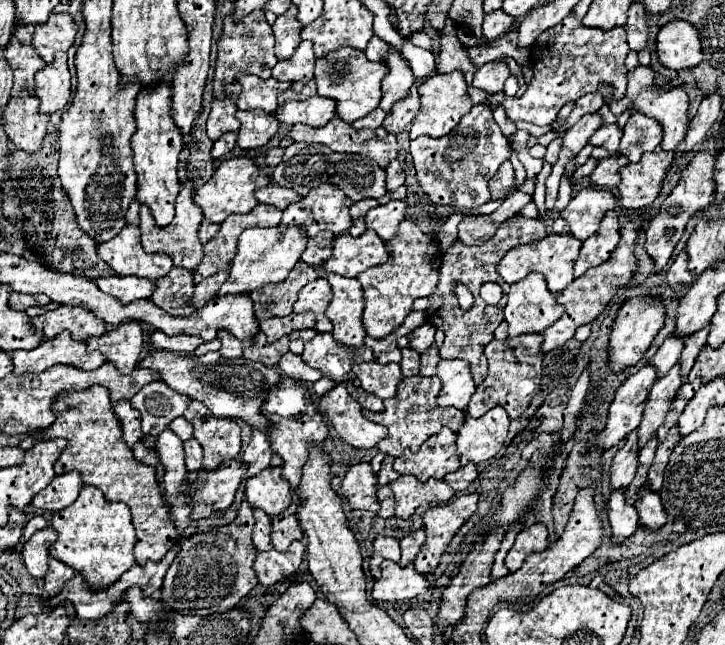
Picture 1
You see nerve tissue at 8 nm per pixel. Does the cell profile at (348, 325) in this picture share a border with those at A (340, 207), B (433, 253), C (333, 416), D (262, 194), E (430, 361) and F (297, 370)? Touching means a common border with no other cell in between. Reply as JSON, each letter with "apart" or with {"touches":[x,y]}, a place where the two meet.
{"A":"apart","B":{"touches":[363,304]},"C":"apart","D":"apart","E":"apart","F":"apart"}

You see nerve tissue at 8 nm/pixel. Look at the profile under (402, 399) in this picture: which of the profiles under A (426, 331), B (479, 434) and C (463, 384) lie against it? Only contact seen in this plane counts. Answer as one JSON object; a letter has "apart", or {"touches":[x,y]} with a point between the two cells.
{"A":"apart","B":{"touches":[462,424]},"C":{"touches":[438,394]}}

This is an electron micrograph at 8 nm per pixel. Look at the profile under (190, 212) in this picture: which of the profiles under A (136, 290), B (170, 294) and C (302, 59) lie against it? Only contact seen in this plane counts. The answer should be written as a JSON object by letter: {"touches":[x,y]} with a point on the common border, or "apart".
{"A":"apart","B":{"touches":[183,267]},"C":"apart"}

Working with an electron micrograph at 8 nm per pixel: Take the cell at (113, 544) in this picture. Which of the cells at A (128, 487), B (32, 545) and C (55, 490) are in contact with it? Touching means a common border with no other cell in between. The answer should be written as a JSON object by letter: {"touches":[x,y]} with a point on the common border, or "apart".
{"A":{"touches":[130,513]},"B":{"touches":[54,540]},"C":{"touches":[72,502]}}

